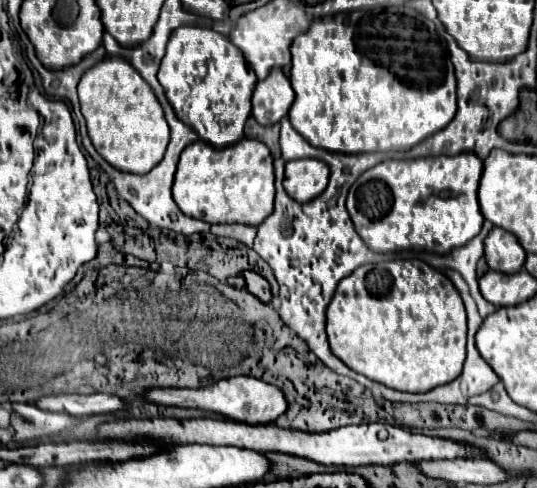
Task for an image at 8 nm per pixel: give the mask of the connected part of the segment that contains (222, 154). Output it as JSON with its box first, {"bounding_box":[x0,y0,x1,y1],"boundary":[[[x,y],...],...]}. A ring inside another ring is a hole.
{"bounding_box":[173,138,273,226],"boundary":[[[243,138],[239,144],[217,150],[199,140],[183,150],[175,174],[173,200],[187,216],[209,224],[237,222],[257,226],[273,212],[273,198],[273,158],[263,142]]]}

